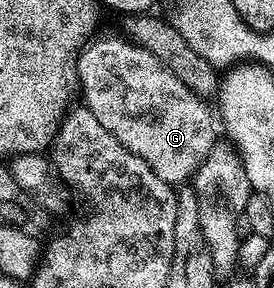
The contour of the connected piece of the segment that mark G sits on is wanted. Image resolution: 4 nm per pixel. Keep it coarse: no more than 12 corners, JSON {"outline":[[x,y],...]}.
{"outline":[[131,38],[77,55],[83,106],[187,184],[217,116]]}

